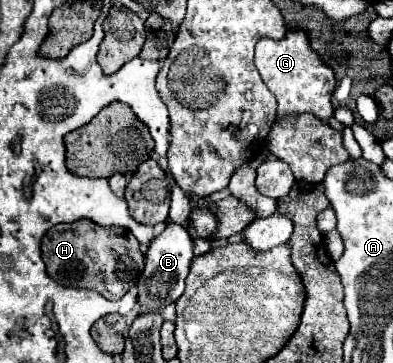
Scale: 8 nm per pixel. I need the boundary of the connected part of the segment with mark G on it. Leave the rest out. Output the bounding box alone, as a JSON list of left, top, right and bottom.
[255,30,337,122]

